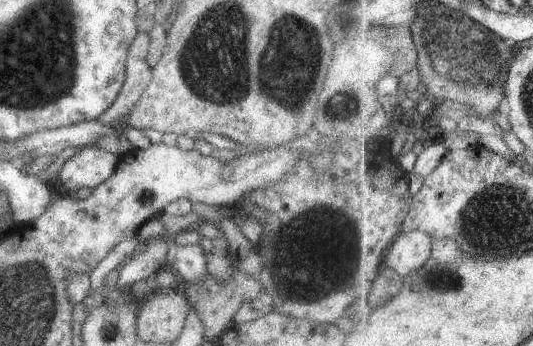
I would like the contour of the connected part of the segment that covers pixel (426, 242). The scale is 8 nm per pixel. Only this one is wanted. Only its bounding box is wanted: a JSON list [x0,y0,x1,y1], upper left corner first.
[384,231,433,275]

